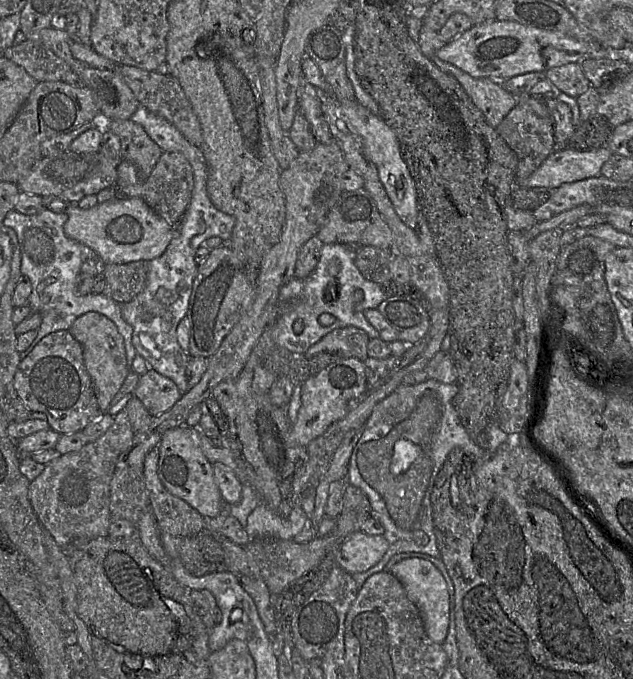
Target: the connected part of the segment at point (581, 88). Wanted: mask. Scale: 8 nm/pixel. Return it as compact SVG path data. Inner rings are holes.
M568 63L553 67L545 73L558 92L563 92L574 98L578 98L591 86L580 63Z

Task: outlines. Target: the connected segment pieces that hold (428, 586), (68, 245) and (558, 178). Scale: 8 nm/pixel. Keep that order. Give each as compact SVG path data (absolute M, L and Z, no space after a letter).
M408 558L394 565L391 573L402 583L407 596L418 608L428 637L443 644L449 627L449 594L441 572L428 560Z
M44 208L34 215L25 215L17 210L10 210L3 221L5 226L12 228L17 234L21 251L21 273L30 279L32 287L28 306L42 316L37 336L32 344L22 352L22 358L27 356L48 334L69 330L79 316L88 312L97 312L110 319L122 335L127 364L131 370L131 364L137 352L132 344L133 328L123 319L120 303L105 293L79 295L76 291L76 279L83 261L87 259L99 261L99 258L91 248L65 235L63 226L67 220L66 212L55 213Z
M607 146L595 150L556 148L530 176L515 180L515 184L555 189L563 183L595 177L601 175L601 167L611 155Z

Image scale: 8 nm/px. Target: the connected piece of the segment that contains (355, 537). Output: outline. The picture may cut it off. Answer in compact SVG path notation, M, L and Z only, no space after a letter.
M357 531L335 549L335 562L349 574L365 572L382 559L388 548L383 535Z

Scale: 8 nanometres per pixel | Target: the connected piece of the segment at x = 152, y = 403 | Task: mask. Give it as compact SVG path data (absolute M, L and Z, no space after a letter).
M152 368L140 375L133 394L152 416L168 411L182 395L171 379Z

